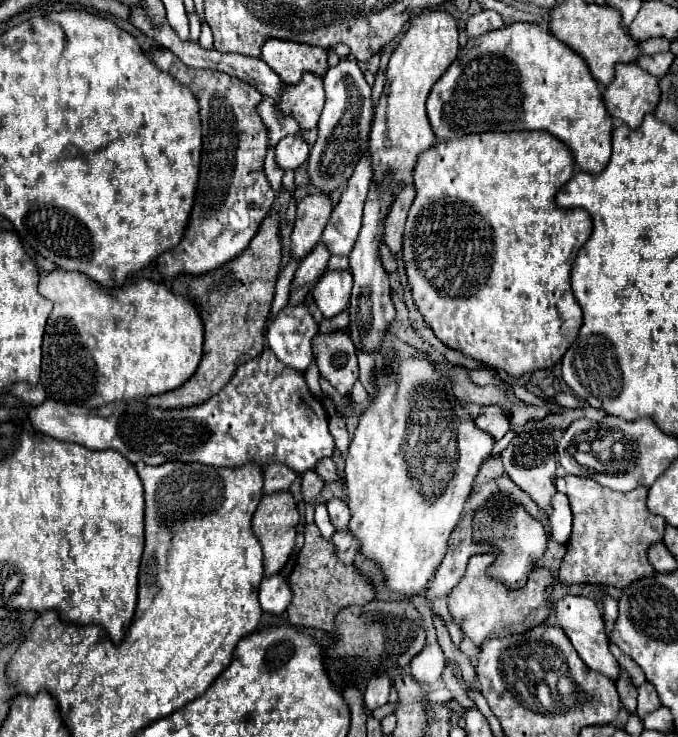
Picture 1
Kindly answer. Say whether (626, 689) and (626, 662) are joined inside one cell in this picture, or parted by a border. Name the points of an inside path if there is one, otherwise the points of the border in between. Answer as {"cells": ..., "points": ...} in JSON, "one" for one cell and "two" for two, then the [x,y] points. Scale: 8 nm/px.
{"cells":"two","points":[[621,669],[624,669],[629,674],[632,684],[634,684],[634,686],[637,687]]}

